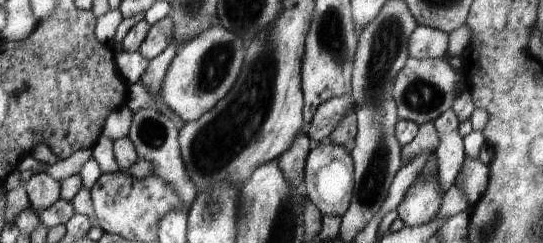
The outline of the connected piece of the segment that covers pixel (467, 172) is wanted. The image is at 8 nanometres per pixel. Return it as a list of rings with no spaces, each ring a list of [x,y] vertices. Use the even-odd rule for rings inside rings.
[[[479,158],[464,160],[457,183],[464,189],[469,200],[470,208],[481,199],[488,186],[489,179],[488,165],[485,165]]]

